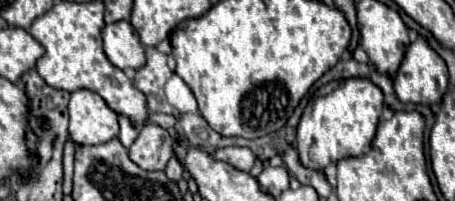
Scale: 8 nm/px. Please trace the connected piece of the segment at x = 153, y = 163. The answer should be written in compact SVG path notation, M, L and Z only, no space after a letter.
M147 123L129 147L129 157L145 171L163 171L167 161L173 157L171 141L167 129Z

